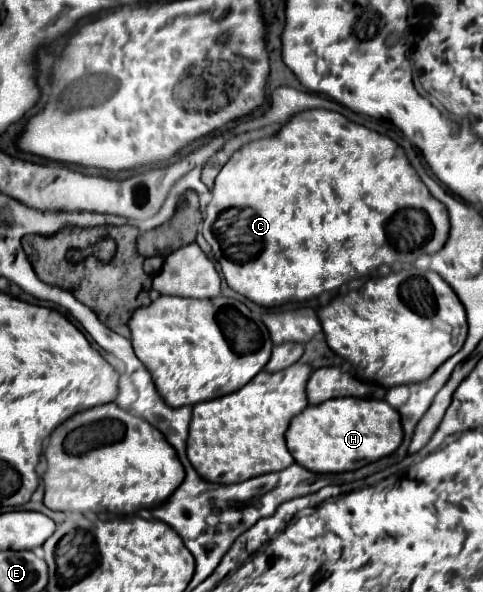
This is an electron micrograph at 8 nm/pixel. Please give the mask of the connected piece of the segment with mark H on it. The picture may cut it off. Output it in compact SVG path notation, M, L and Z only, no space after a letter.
M330 399L306 407L286 431L286 443L296 463L314 473L356 471L368 463L392 455L402 443L400 413L378 399Z

